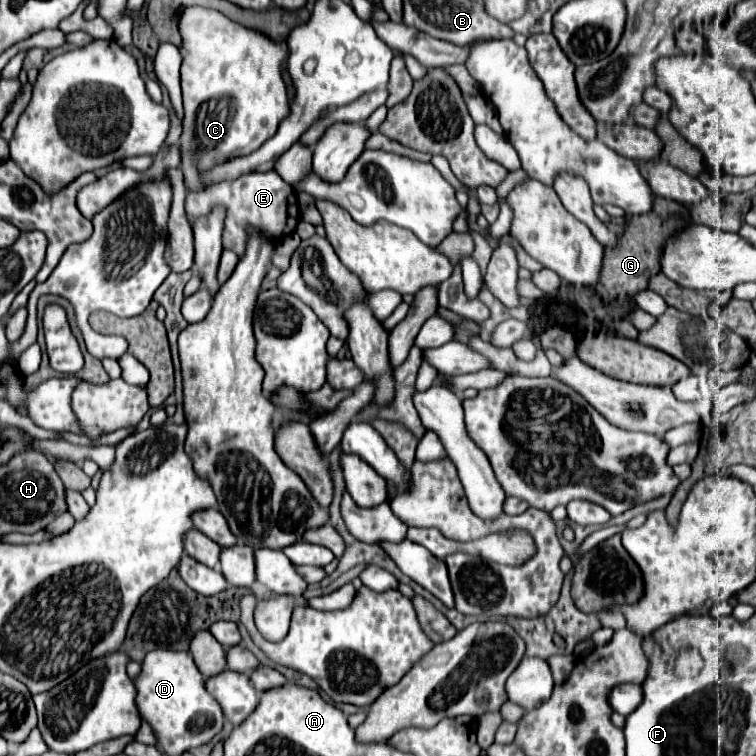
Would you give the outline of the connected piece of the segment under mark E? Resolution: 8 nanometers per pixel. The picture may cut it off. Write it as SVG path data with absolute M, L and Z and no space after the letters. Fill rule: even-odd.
M276 171L266 173L248 173L234 181L222 181L216 185L210 185L202 193L188 193L186 197L186 213L188 219L194 221L198 215L210 213L210 207L214 205L226 205L226 227L224 227L224 249L236 251L240 257L246 247L246 223L258 223L258 227L266 227L270 235L278 235L282 239L284 235L292 233L300 221L300 207L298 207L298 195L294 187L290 187Z

